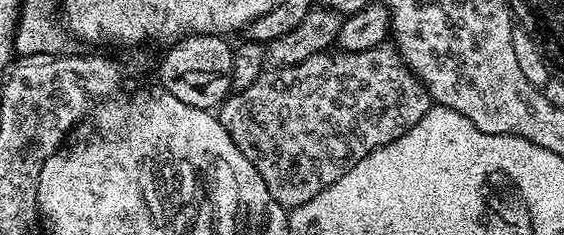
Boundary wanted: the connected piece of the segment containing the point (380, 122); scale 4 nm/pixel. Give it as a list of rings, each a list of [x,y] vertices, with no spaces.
[[[384,44],[377,48],[365,48],[365,52],[336,49],[334,52],[309,56],[309,60],[301,60],[301,64],[264,69],[263,74],[257,76],[257,80],[253,80],[253,84],[249,84],[249,88],[234,91],[227,101],[218,107],[217,117],[225,128],[225,132],[229,132],[233,144],[237,144],[237,148],[241,148],[241,152],[249,160],[249,164],[253,164],[253,168],[257,168],[257,172],[261,172],[261,180],[265,180],[265,188],[269,188],[269,196],[273,196],[273,200],[277,200],[277,204],[281,204],[284,210],[290,212],[296,206],[313,200],[313,196],[317,196],[317,192],[329,188],[329,184],[341,180],[341,176],[345,176],[345,172],[349,172],[349,168],[353,168],[361,160],[365,160],[365,156],[369,156],[369,152],[405,136],[405,132],[409,132],[409,128],[413,128],[413,124],[417,124],[417,120],[421,120],[421,116],[425,116],[425,112],[429,112],[432,104],[429,92],[421,84],[421,80],[416,74],[407,67],[398,50],[394,45]]]

